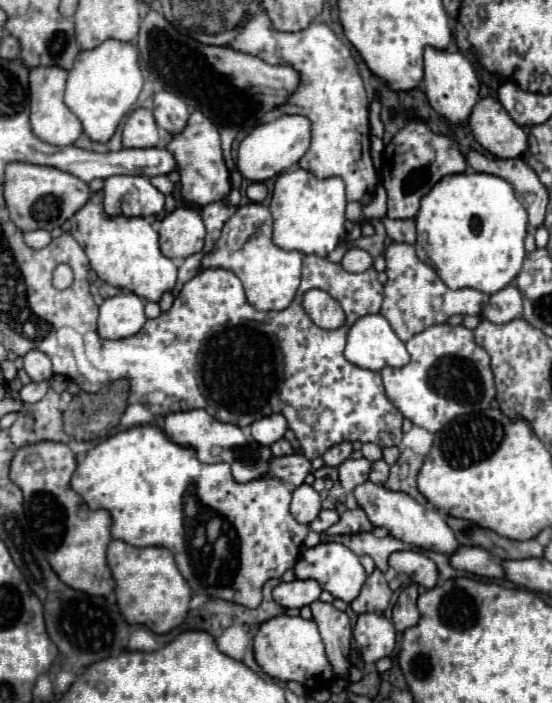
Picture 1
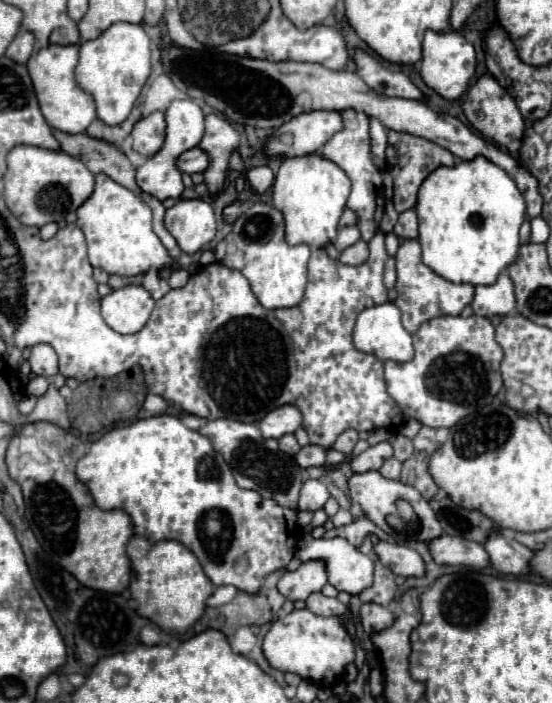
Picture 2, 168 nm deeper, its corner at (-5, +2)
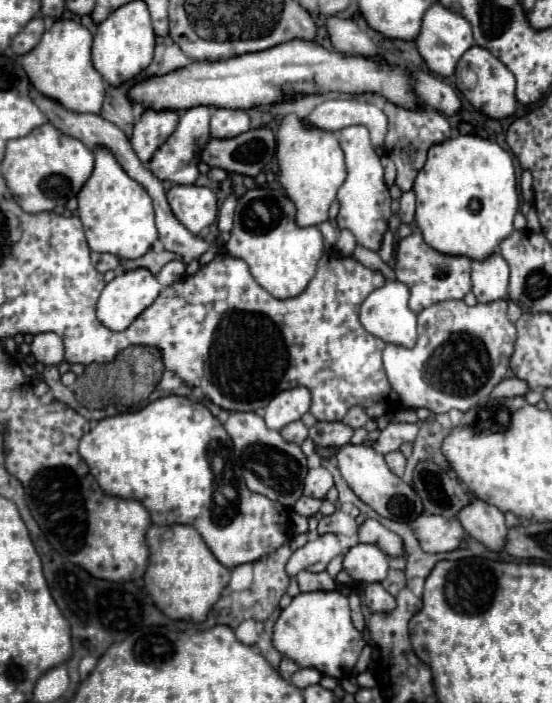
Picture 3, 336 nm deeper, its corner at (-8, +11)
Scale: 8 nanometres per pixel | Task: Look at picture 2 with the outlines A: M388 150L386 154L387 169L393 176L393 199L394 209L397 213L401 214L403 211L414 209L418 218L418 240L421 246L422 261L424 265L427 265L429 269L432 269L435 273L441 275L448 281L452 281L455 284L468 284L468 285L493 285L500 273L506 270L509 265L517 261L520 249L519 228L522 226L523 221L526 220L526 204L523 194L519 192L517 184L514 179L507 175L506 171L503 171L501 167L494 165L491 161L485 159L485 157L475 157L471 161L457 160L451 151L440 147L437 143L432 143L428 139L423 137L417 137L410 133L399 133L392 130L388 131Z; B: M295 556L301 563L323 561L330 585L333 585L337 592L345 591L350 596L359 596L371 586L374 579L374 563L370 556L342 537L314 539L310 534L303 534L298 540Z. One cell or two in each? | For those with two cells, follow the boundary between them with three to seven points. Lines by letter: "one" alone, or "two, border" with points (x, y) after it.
A: two, border (457, 160), (452, 166), (439, 166), (420, 185), (414, 208)
B: one

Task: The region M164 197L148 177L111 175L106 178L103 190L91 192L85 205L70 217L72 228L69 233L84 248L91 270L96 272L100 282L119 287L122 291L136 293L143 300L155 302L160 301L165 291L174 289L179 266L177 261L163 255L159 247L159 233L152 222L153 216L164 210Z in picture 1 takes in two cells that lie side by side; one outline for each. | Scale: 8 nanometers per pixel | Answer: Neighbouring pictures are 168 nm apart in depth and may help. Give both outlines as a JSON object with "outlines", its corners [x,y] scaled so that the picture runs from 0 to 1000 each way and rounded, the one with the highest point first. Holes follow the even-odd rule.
{"outlines":[[[[201,249],[187,267],[187,297],[199,307],[266,309],[297,299],[297,280],[259,249]]],[[[187,270],[165,273],[154,292],[127,309],[130,324],[125,331],[152,353],[165,384],[174,387],[181,401],[216,408],[221,414],[246,417],[259,427],[288,430],[299,414],[315,411],[324,381],[321,371],[295,363],[288,351],[288,331],[275,312],[225,306],[199,307],[187,297],[187,282]]]]}

